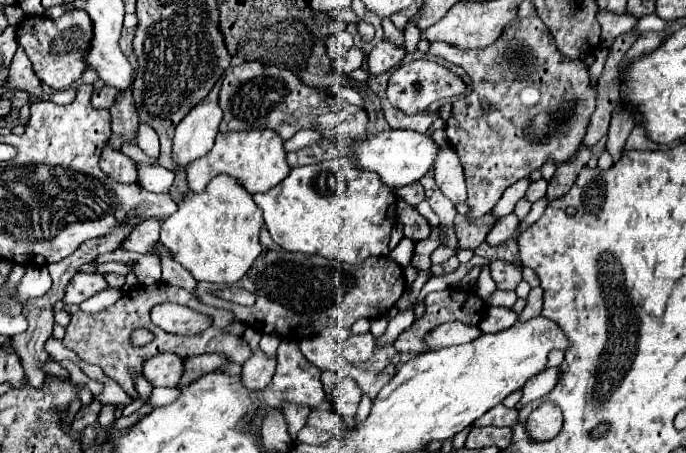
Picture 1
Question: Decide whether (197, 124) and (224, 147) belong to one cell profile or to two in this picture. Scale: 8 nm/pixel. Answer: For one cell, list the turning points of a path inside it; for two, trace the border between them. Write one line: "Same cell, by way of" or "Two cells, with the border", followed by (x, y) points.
Two cells, with the border (184, 172), (185, 168), (192, 164), (192, 161), (197, 161), (199, 158), (204, 157), (212, 149), (216, 135), (219, 132)

